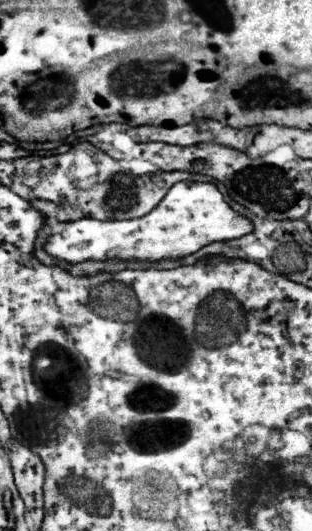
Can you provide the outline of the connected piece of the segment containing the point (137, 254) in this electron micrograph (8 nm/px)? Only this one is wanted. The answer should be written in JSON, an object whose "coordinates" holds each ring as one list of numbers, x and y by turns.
{"coordinates":[[177,182,145,216,131,220,83,218,61,224,61,232,47,240,47,252,59,260,161,260,181,258,217,240,235,240,253,232,253,222,237,214,213,182]]}

